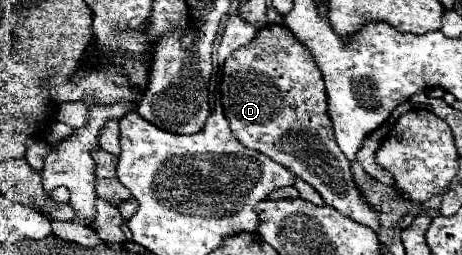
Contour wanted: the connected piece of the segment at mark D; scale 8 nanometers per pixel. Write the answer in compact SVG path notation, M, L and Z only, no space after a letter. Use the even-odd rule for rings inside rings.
M267 24L249 44L237 48L223 66L221 104L233 136L251 150L285 162L295 176L311 184L325 204L351 220L379 230L379 216L353 184L349 160L335 142L327 114L327 94L321 70L305 46L283 24Z

